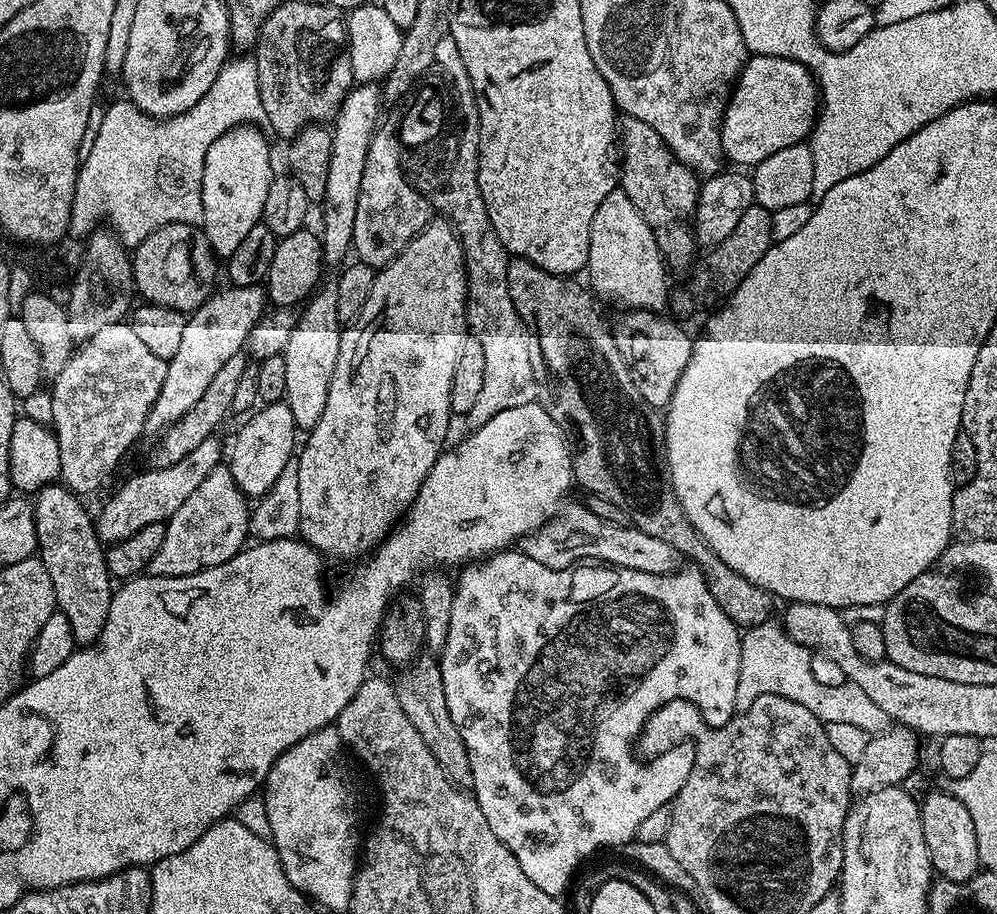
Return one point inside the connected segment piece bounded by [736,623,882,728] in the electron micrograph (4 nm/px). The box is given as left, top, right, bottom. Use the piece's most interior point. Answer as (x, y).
(772, 663)

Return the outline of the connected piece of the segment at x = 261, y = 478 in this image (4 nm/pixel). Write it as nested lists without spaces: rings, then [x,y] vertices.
[[[287,402],[257,407],[245,420],[248,421],[237,430],[232,440],[232,453],[229,456],[227,453],[226,467],[245,497],[261,498],[275,485],[282,470],[293,463],[298,448],[298,425]]]

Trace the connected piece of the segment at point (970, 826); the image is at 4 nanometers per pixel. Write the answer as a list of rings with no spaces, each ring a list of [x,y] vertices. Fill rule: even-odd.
[[[929,791],[919,801],[920,821],[922,822],[922,838],[926,850],[930,854],[933,873],[941,880],[949,880],[957,884],[966,882],[971,876],[981,871],[978,858],[978,840],[974,834],[974,822],[966,811],[966,806],[952,796],[951,791]]]

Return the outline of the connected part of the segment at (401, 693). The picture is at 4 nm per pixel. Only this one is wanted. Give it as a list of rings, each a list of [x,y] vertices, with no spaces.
[[[421,654],[401,672],[404,673],[400,677],[395,677],[394,687],[406,718],[410,718],[414,730],[422,734],[422,742],[426,742],[430,754],[434,754],[445,776],[457,786],[471,785],[470,758],[458,734],[458,726],[454,726],[454,718],[450,718],[450,710],[446,710],[446,690],[442,690],[442,670],[437,657]]]

